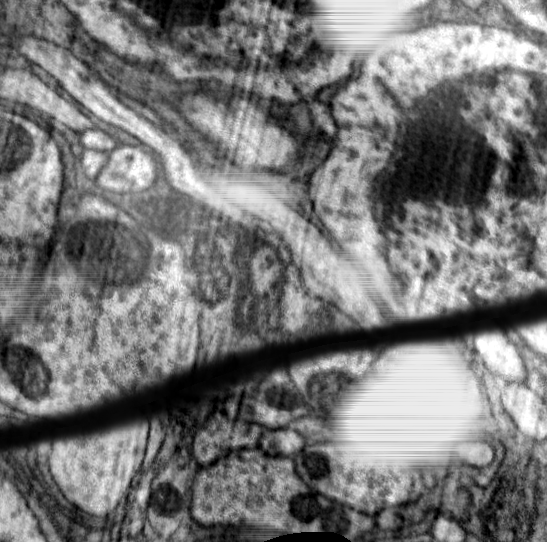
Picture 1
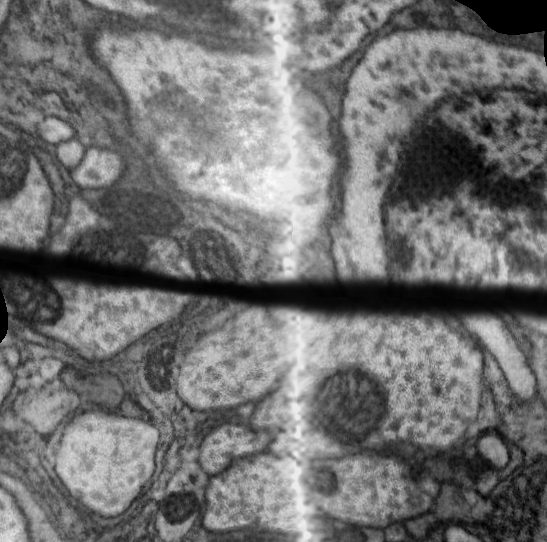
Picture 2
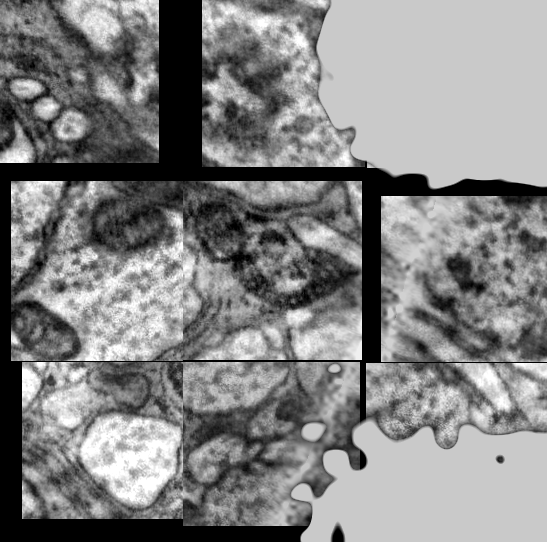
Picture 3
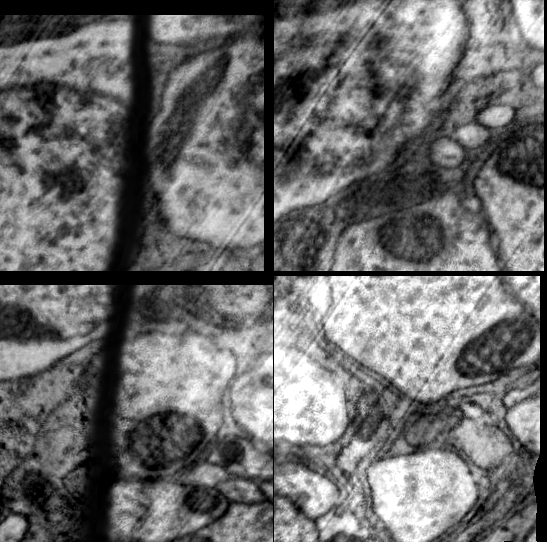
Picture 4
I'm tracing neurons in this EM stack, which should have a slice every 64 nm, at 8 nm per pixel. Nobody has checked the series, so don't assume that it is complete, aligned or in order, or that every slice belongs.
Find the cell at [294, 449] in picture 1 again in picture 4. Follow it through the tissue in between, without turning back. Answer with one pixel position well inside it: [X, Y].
[240, 490]

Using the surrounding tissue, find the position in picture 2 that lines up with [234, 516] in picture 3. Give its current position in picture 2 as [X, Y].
[236, 509]

